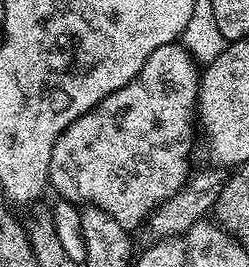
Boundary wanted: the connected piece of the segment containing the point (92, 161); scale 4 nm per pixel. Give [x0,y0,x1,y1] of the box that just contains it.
[49,42,199,230]

